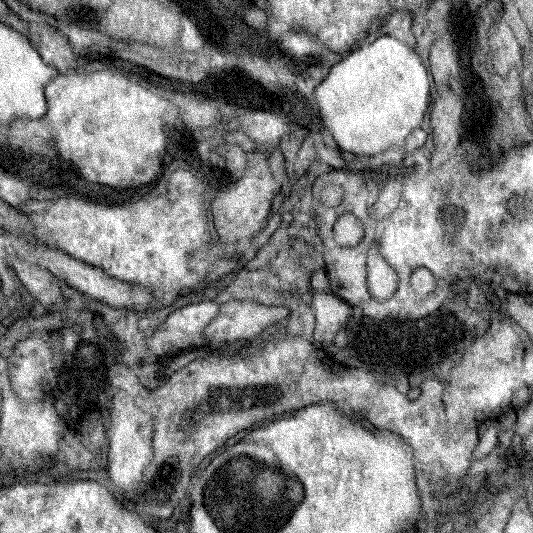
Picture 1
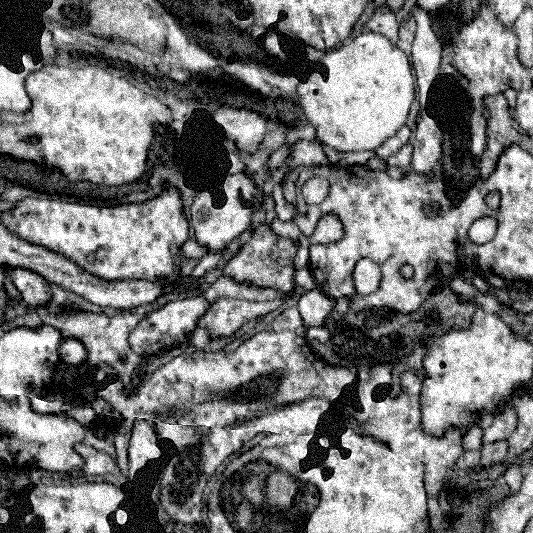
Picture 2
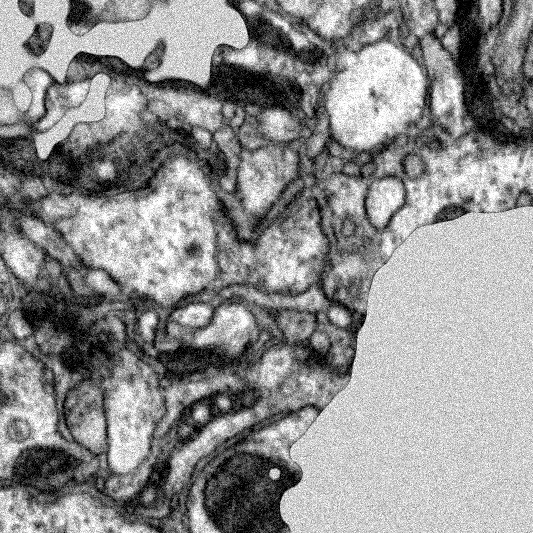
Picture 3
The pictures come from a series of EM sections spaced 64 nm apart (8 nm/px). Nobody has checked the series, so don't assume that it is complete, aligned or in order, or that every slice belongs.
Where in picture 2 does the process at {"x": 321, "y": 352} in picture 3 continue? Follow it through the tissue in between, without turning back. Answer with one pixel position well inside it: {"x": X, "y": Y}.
{"x": 316, "y": 304}

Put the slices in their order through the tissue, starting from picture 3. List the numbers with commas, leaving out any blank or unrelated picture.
3, 1, 2

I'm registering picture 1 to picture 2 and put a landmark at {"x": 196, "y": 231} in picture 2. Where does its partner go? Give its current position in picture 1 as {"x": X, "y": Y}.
{"x": 212, "y": 235}

